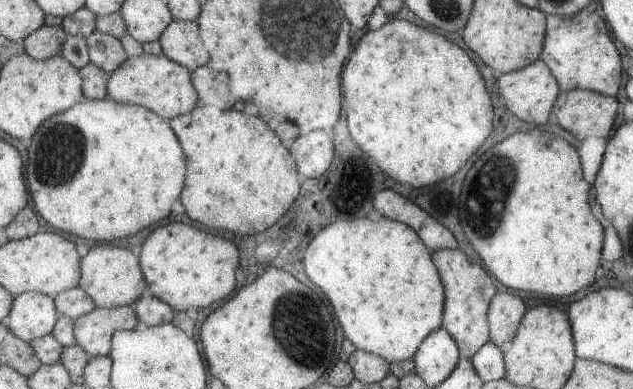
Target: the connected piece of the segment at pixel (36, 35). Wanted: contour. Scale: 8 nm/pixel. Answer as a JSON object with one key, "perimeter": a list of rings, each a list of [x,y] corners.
{"perimeter":[[[44,25],[25,39],[25,48],[37,60],[47,60],[63,53],[68,36],[62,25]]]}

